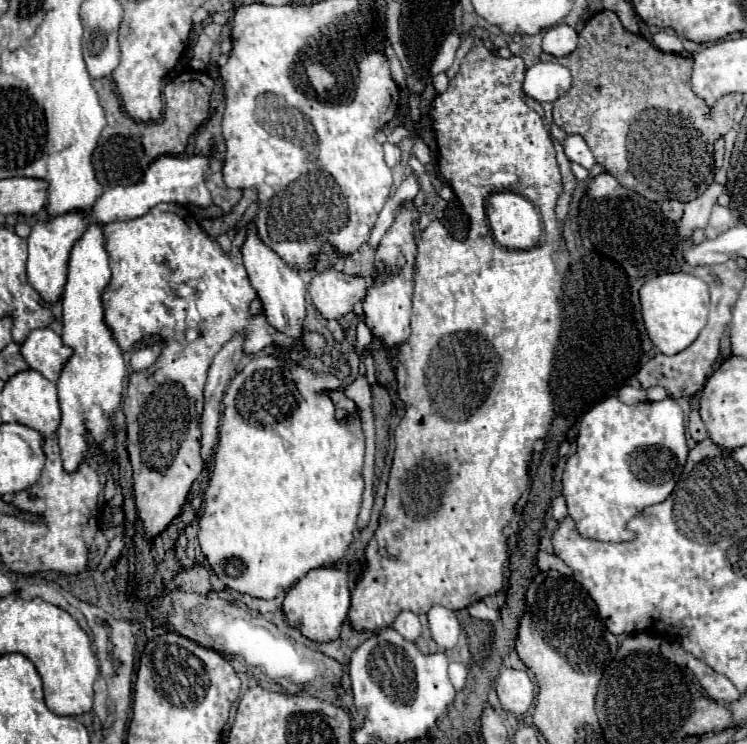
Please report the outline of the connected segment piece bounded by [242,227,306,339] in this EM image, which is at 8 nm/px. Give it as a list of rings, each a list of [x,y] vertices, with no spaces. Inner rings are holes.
[[[254,227],[248,229],[246,233],[246,241],[242,245],[242,259],[244,259],[244,267],[248,271],[252,287],[262,299],[264,315],[268,323],[278,331],[300,339],[300,331],[304,327],[304,315],[306,315],[306,303],[304,303],[306,287],[300,273],[294,267],[290,267],[276,251],[268,249],[268,245],[260,241],[260,235],[256,233]]]

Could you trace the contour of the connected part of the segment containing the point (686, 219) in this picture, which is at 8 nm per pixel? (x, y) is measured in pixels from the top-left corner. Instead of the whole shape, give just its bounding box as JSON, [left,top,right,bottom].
[678,183,726,239]

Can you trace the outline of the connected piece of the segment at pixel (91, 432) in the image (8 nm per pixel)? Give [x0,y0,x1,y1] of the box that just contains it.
[56,223,126,471]

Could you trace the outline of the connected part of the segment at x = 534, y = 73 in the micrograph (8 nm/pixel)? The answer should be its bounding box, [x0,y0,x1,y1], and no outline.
[524,63,572,103]

